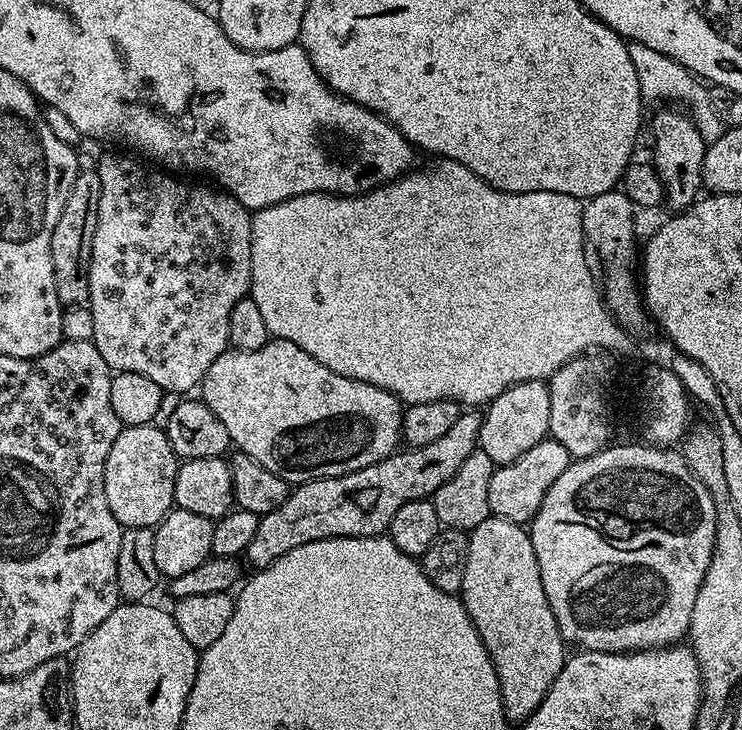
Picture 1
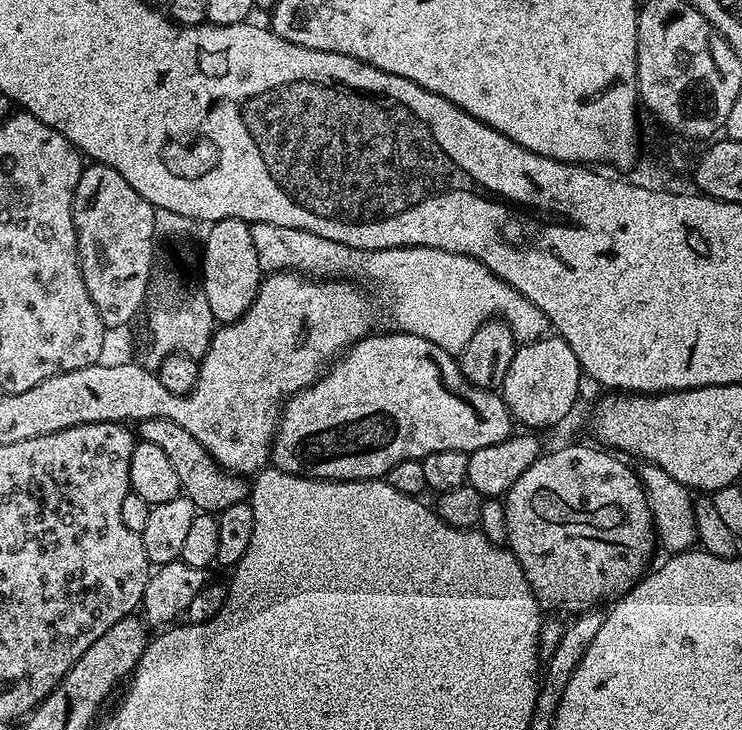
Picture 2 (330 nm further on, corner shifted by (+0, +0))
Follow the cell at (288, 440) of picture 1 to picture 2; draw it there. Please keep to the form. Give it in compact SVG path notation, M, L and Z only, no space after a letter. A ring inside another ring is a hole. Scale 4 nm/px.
M388 330L385 336L375 336L375 334L363 336L357 344L353 344L351 348L345 348L339 356L335 357L327 365L323 375L313 380L307 388L303 388L301 392L296 392L283 401L282 411L276 425L274 447L270 457L271 463L284 472L295 476L308 476L311 480L378 480L387 477L388 471L394 466L398 466L398 462L423 460L425 456L438 454L438 450L462 450L471 454L482 446L497 444L513 435L514 421L503 399L497 393L495 396L495 391L472 388L470 392L472 394L471 404L460 393L460 387L465 387L465 384L464 375L460 372L459 363L454 359L453 353L442 350L437 344L426 338L395 330Z

